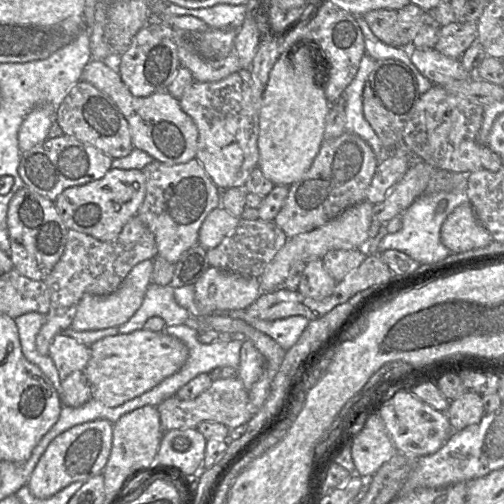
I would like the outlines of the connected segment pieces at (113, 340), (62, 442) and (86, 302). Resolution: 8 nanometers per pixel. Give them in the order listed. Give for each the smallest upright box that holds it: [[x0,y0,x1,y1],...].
[[84,329,188,407],[27,419,113,498],[70,259,153,331]]

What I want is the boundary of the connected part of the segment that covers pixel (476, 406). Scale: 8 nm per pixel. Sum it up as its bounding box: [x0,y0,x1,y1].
[446,390,485,430]

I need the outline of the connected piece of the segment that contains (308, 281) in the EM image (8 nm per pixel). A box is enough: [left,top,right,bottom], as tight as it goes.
[298,258,337,299]

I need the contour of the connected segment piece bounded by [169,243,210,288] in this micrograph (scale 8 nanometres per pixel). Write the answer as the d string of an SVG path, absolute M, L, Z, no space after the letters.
M197 243L182 253L175 264L170 284L173 288L194 285L208 269L207 249Z

